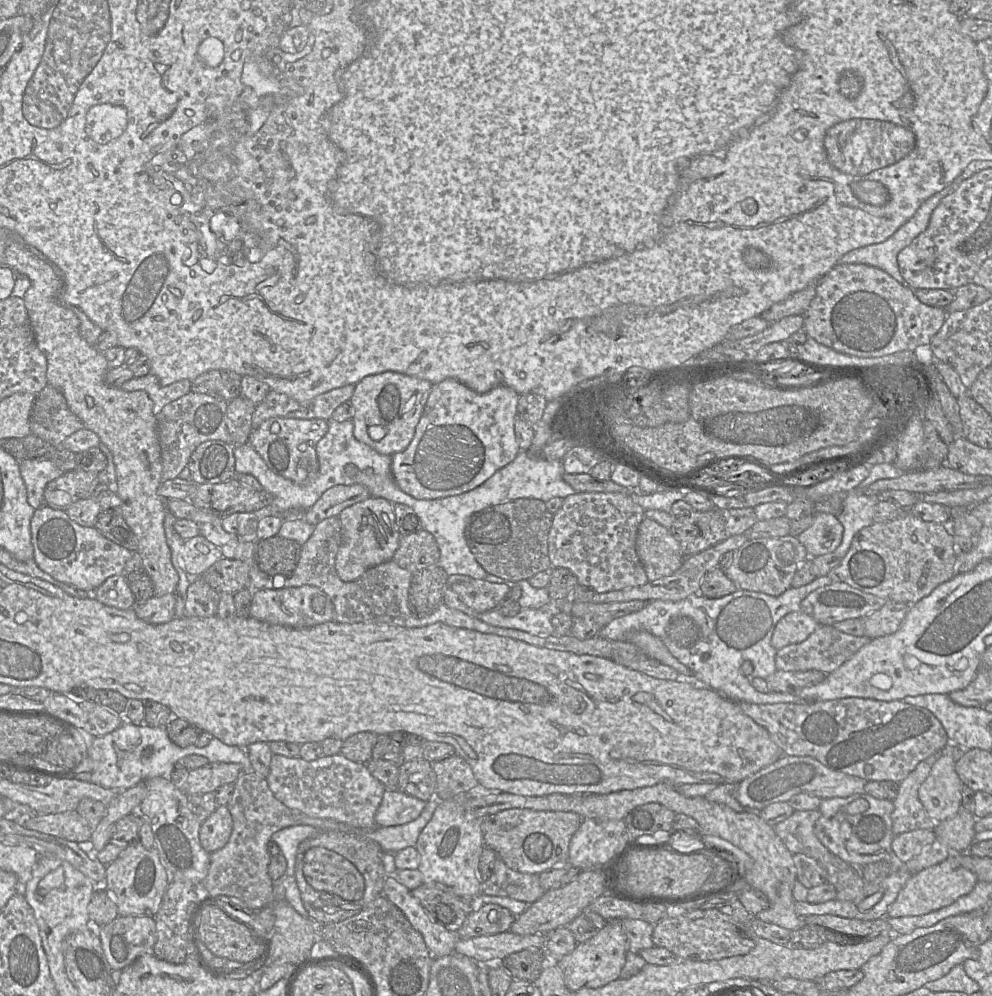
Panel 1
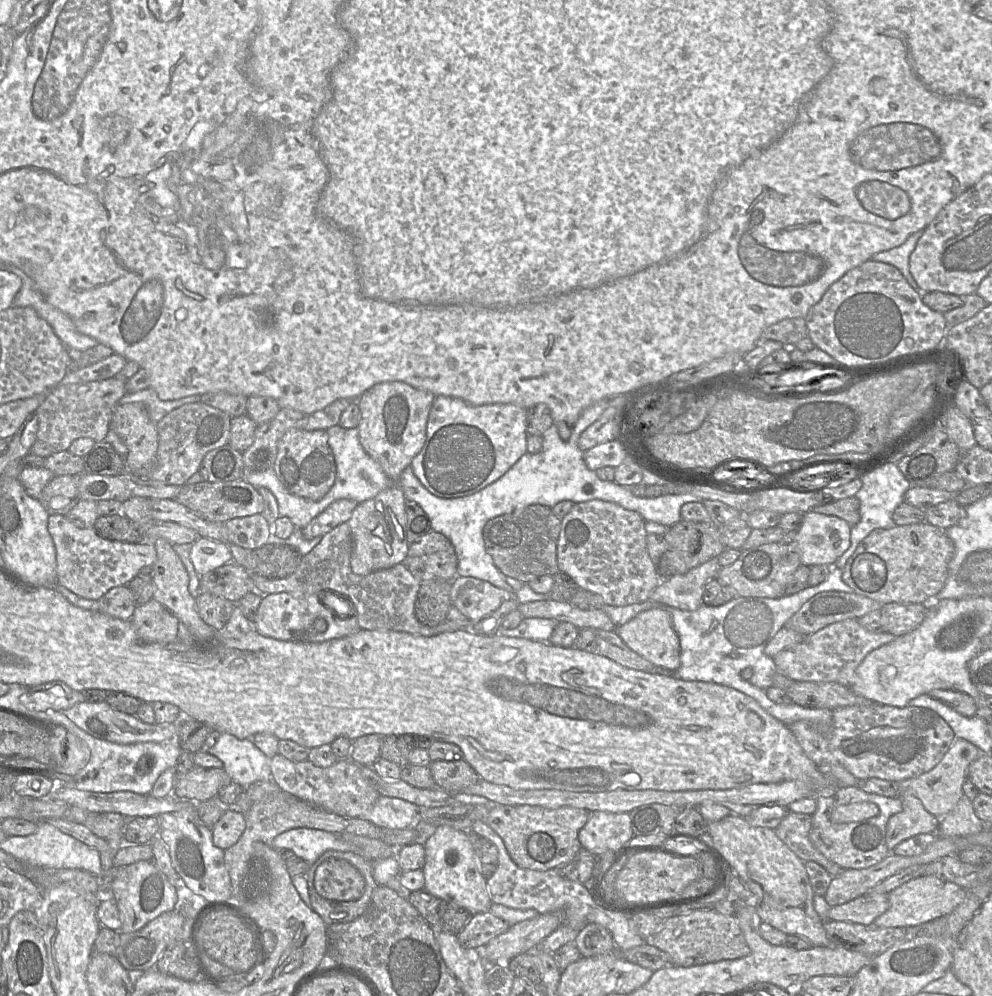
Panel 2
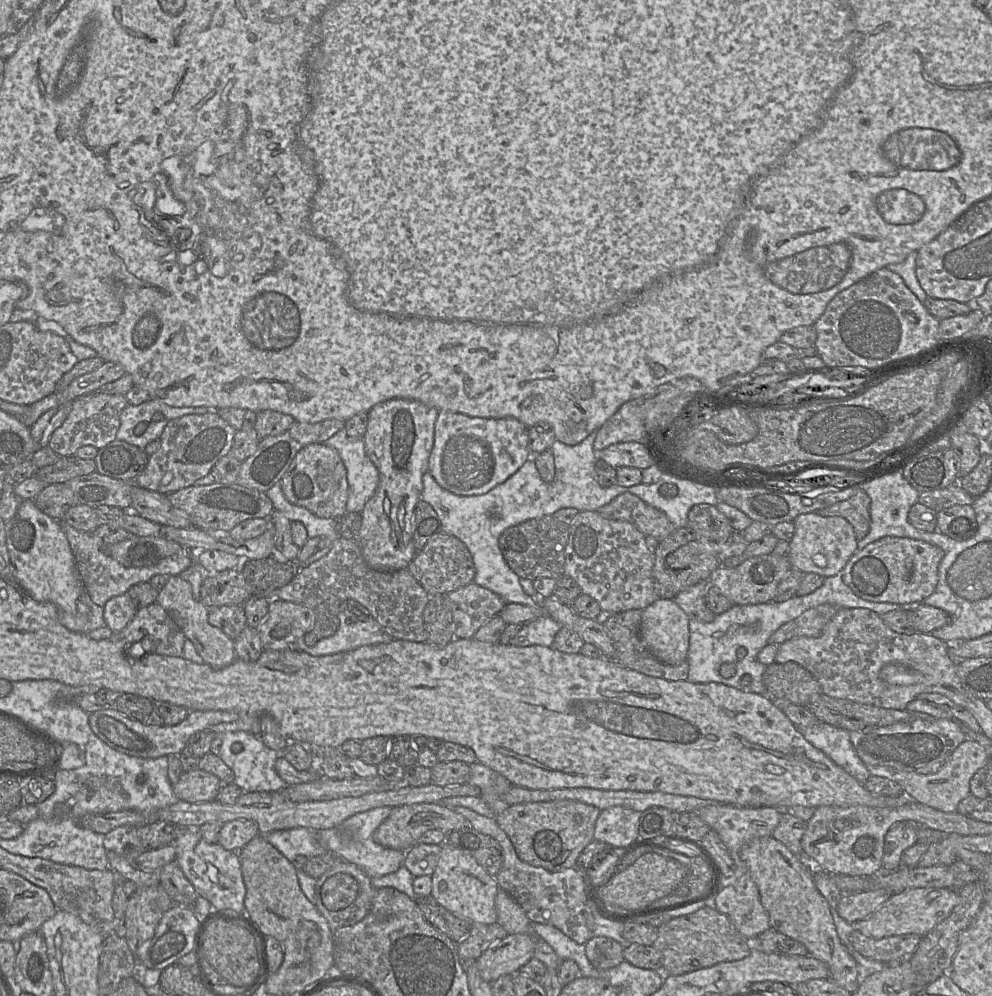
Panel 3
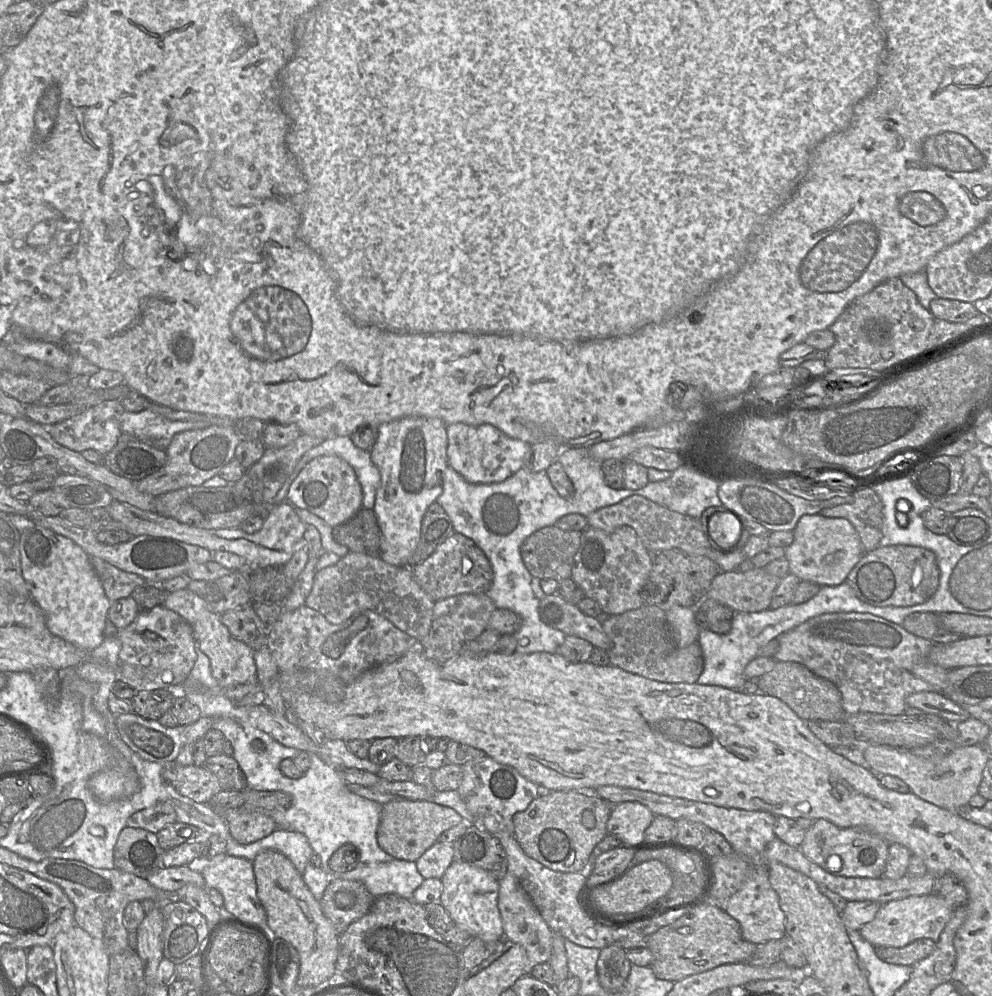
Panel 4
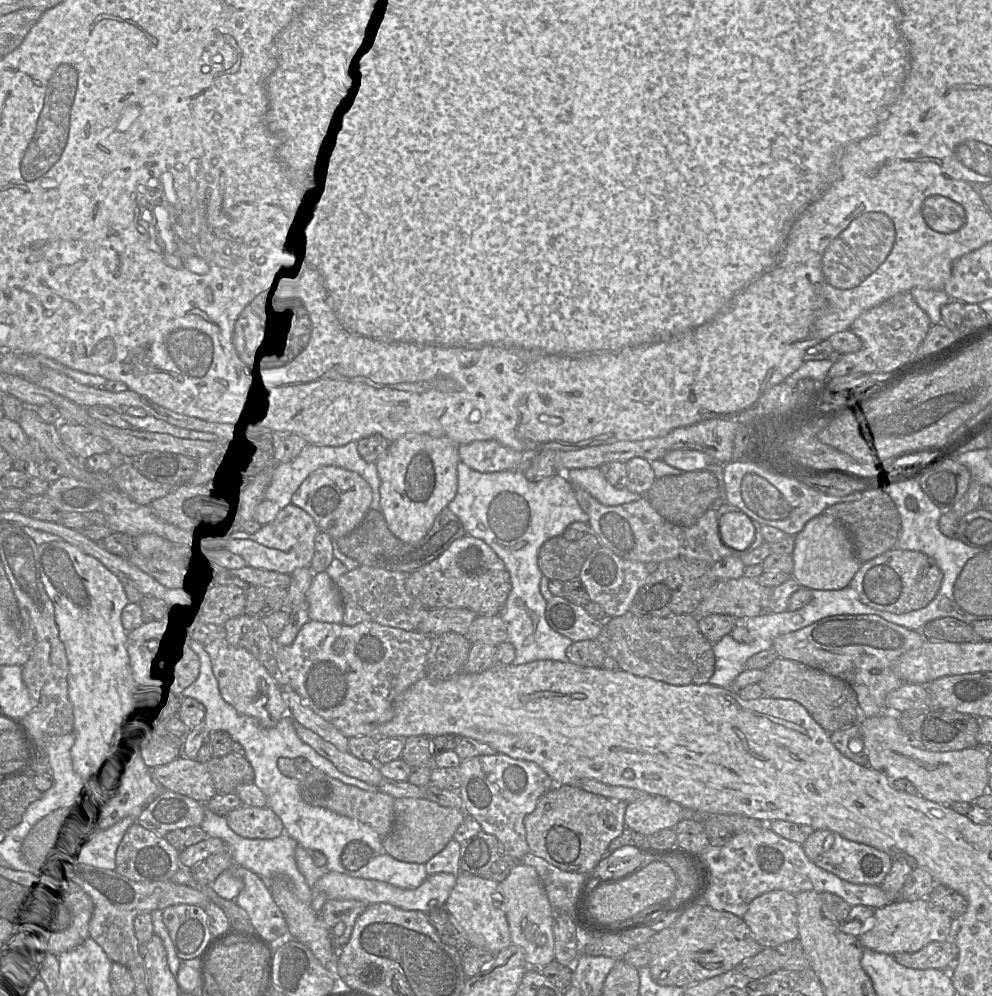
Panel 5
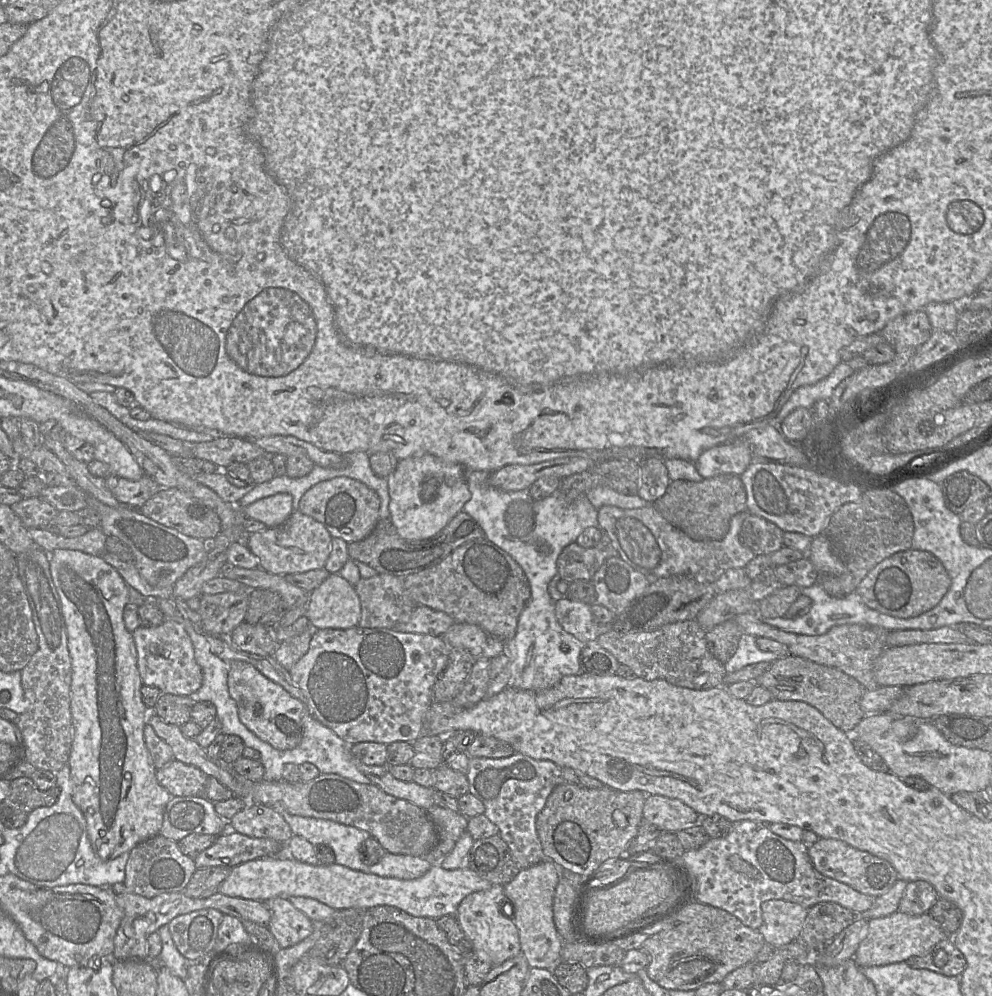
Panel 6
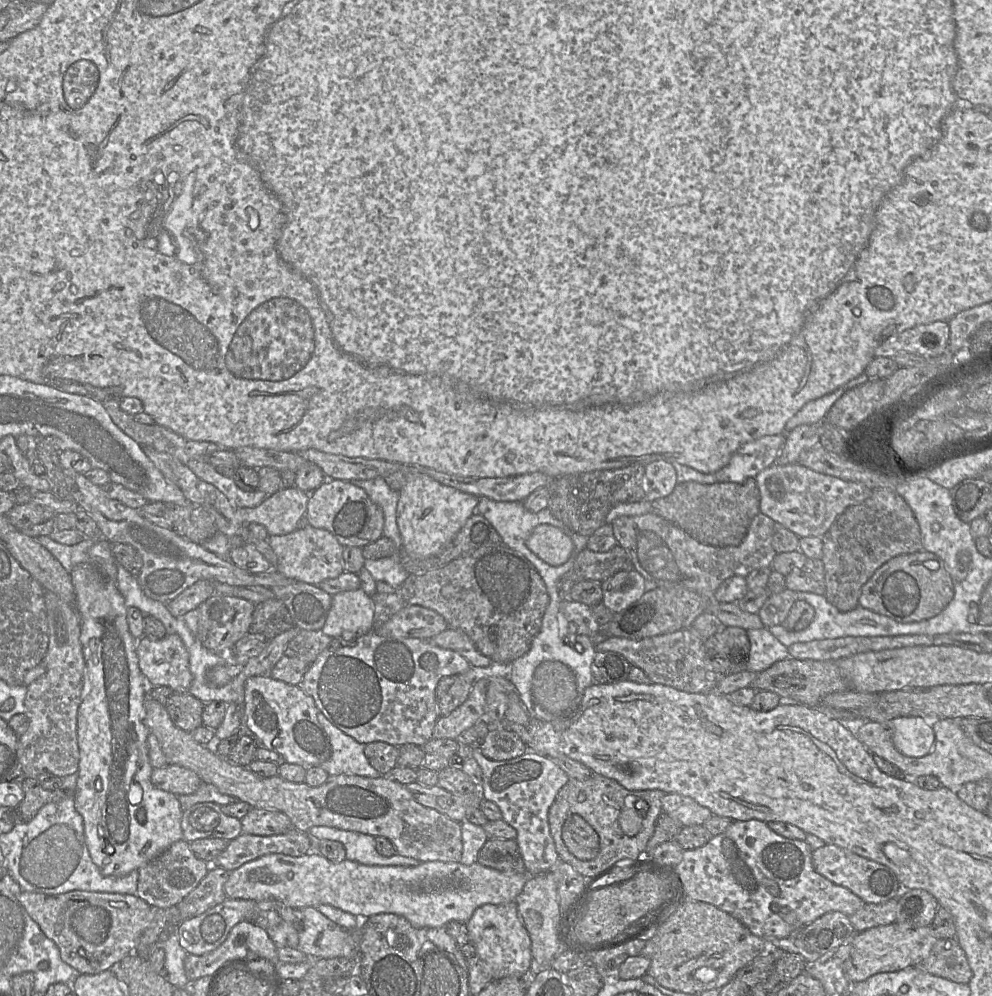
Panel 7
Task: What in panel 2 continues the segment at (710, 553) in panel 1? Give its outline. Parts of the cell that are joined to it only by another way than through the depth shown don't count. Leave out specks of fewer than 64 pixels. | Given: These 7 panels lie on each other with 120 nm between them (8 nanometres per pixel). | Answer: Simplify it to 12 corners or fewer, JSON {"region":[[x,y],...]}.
{"region":[[718,558],[663,578],[649,600],[667,608],[697,610]]}

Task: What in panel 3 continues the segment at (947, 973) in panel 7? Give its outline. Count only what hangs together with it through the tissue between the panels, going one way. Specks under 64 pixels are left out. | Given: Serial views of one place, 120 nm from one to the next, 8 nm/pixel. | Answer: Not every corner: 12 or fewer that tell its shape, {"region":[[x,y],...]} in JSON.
{"region":[[854,930],[862,956],[889,963],[910,960],[921,938],[903,934],[874,939]]}

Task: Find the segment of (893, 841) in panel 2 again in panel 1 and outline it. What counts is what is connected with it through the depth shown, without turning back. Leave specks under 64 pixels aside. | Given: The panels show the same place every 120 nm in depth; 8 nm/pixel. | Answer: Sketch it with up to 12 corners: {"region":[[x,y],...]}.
{"region":[[937,758],[923,760],[899,783],[892,801],[894,836],[935,829],[918,790]]}

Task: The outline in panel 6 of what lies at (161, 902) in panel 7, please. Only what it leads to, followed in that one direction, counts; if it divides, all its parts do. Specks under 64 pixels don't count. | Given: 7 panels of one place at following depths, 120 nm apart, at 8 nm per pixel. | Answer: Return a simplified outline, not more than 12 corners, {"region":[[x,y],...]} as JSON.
{"region":[[158,834],[129,851],[124,885],[146,898],[183,892],[196,870]]}

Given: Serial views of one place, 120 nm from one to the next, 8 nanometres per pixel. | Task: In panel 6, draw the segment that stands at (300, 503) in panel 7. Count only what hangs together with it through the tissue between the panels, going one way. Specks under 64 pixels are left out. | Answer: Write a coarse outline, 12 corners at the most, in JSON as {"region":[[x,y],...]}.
{"region":[[288,493],[257,500],[246,519],[277,527],[293,513]]}

